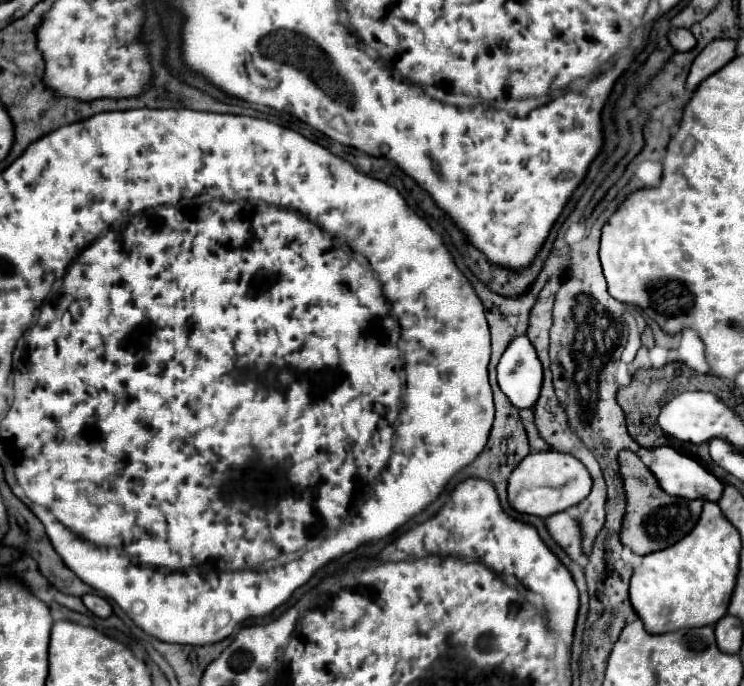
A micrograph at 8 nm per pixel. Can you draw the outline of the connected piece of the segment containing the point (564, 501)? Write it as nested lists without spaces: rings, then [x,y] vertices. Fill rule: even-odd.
[[[552,449],[536,451],[526,455],[526,459],[522,459],[522,463],[512,471],[508,479],[508,501],[518,513],[550,517],[552,513],[560,513],[586,499],[590,487],[590,473],[574,455],[566,455]]]

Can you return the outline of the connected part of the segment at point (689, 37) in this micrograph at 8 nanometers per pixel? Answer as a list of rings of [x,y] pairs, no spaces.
[[[676,29],[668,37],[676,51],[690,51],[696,47],[696,37],[688,29]]]

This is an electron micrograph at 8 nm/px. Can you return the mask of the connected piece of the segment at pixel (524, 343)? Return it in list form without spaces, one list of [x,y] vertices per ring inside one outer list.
[[[526,335],[516,337],[498,363],[498,385],[518,409],[532,409],[542,389],[542,363]]]

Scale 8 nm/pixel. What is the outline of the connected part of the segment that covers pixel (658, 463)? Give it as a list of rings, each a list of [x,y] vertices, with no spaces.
[[[670,447],[654,449],[656,461],[650,465],[662,489],[684,499],[720,501],[724,485],[694,459]]]

